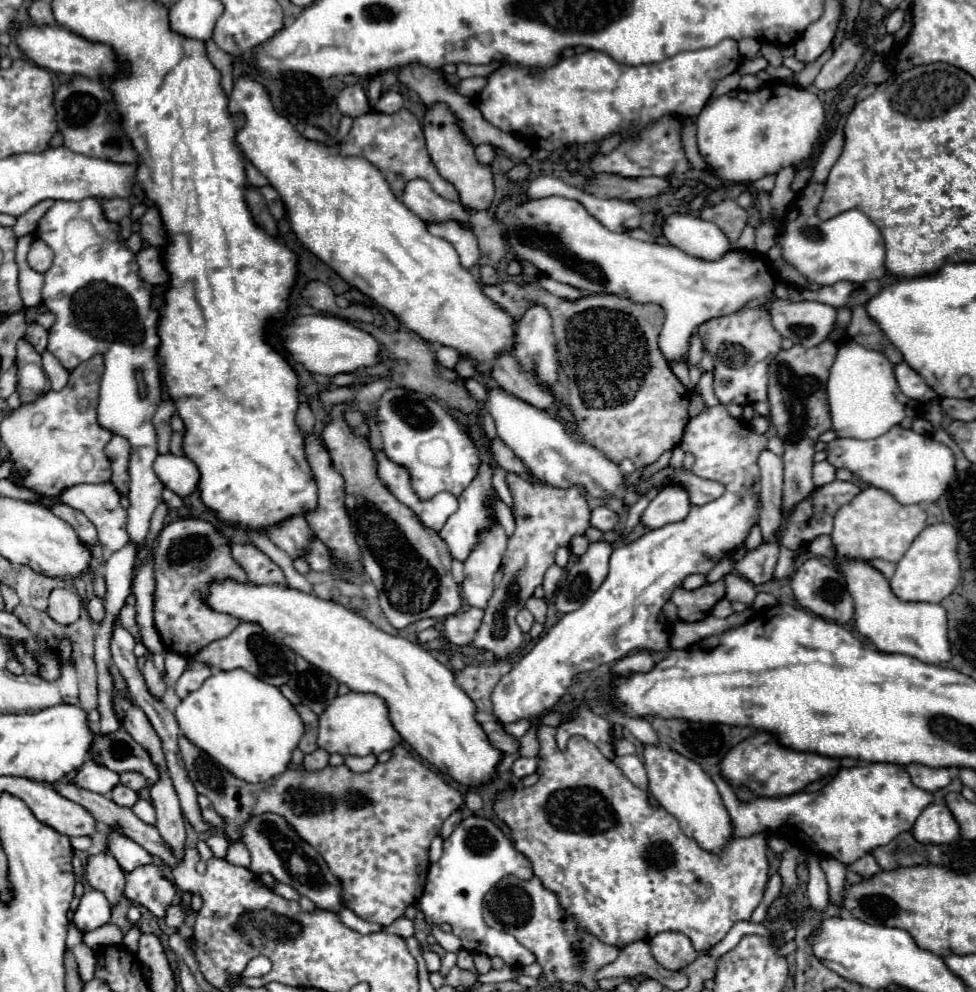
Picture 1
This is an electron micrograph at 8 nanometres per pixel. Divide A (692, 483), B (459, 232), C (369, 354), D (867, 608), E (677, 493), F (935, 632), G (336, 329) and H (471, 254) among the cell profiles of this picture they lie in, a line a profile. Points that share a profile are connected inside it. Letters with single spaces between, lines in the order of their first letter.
A
B H
C G
D F
E

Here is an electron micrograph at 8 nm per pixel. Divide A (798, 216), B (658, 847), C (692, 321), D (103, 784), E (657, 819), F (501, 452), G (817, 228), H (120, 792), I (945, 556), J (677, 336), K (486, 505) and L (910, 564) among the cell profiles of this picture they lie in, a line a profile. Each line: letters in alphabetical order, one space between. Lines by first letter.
A G
B E
C J
D
F
H
I L
K

